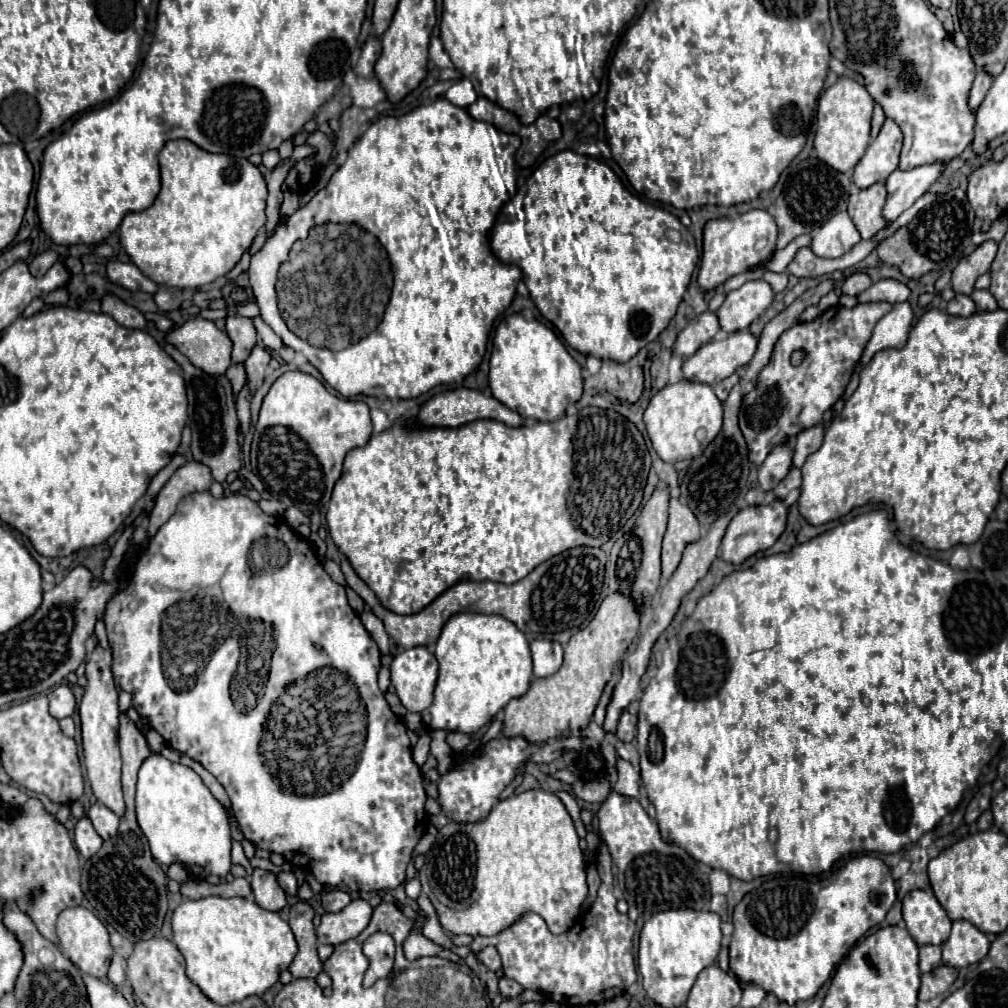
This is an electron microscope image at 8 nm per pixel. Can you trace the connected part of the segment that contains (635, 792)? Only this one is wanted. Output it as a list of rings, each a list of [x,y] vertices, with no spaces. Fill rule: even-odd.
[[[617,758],[617,772],[619,772],[619,780],[615,784],[615,790],[623,796],[633,796],[637,798],[639,796],[639,772],[631,766],[631,762],[623,760],[623,758]]]

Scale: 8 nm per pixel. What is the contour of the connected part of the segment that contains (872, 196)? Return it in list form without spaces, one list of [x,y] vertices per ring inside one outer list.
[[[873,184],[867,190],[851,196],[849,216],[855,222],[863,240],[877,236],[877,232],[889,228],[889,220],[883,216],[883,206],[887,200],[885,184]]]

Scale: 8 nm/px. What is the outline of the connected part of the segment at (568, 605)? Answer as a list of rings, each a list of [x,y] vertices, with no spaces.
[[[579,546],[573,550],[567,550],[559,556],[549,558],[547,562],[539,564],[529,576],[523,580],[507,586],[497,582],[459,582],[445,590],[437,600],[433,600],[427,608],[423,608],[417,614],[399,616],[391,610],[377,604],[375,592],[353,572],[351,564],[347,560],[341,562],[341,570],[345,574],[347,586],[351,586],[371,608],[375,616],[383,620],[383,626],[389,634],[389,638],[401,646],[401,648],[413,648],[413,646],[429,646],[435,644],[445,622],[459,614],[459,612],[479,612],[479,614],[499,614],[507,620],[511,620],[529,640],[535,638],[551,638],[557,632],[579,628],[589,614],[593,612],[601,586],[603,586],[603,572],[605,572],[605,552],[601,548],[587,548]]]

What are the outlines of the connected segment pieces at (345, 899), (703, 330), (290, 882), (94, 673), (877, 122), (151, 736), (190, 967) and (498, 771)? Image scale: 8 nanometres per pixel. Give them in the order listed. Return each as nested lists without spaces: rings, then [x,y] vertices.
[[[329,890],[321,898],[325,912],[341,912],[349,902],[351,902],[351,896],[347,892],[341,892],[341,890]]]
[[[703,312],[691,320],[679,334],[673,344],[673,354],[679,358],[689,358],[703,344],[707,344],[719,332],[719,322],[713,312]]]
[[[279,872],[277,874],[277,882],[281,884],[281,888],[287,894],[291,894],[291,896],[297,894],[297,880],[295,880],[295,874],[293,872]]]
[[[97,644],[89,652],[85,676],[87,676],[87,686],[85,686],[81,706],[79,706],[79,716],[87,778],[91,782],[91,788],[97,800],[121,816],[125,812],[125,802],[123,802],[123,792],[121,792],[121,750],[119,750],[121,746],[117,744],[117,732],[119,732],[117,696],[119,692],[111,676],[111,652],[103,648],[101,644]]]
[[[875,104],[875,112],[873,112],[873,128],[871,128],[871,138],[875,138],[875,136],[879,134],[879,130],[881,130],[883,122],[885,122],[885,112],[883,112],[883,108],[881,108],[879,104]]]
[[[149,729],[145,736],[152,752],[160,753],[166,745],[163,737],[153,729]]]
[[[201,898],[201,900],[183,900],[173,912],[173,944],[185,958],[189,980],[215,1004],[227,1006],[241,1002],[249,996],[263,996],[277,980],[279,972],[287,970],[297,954],[295,936],[285,920],[277,912],[263,910],[253,900],[247,898]]]
[[[495,738],[483,746],[479,756],[471,754],[455,762],[455,768],[441,776],[439,782],[439,804],[445,816],[455,822],[477,822],[489,814],[495,806],[497,796],[515,778],[519,766],[529,758],[531,746],[523,738]]]

